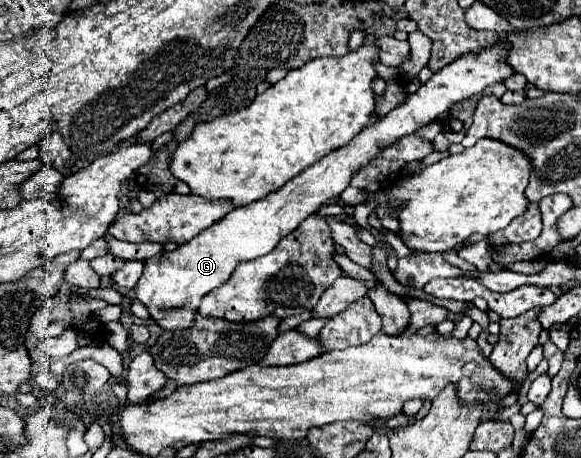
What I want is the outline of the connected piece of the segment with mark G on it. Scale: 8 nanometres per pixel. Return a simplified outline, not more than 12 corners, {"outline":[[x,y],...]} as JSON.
{"outline":[[468,53],[266,199],[146,259],[136,299],[164,331],[340,197],[382,147],[510,77]]}

